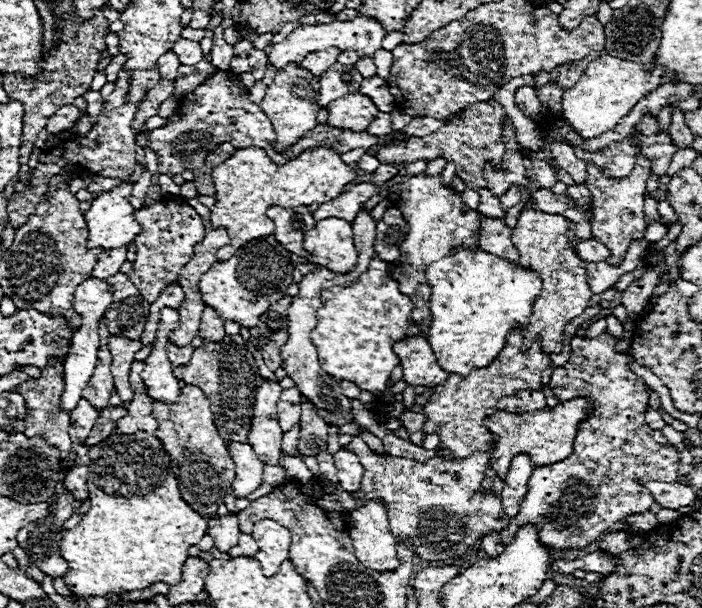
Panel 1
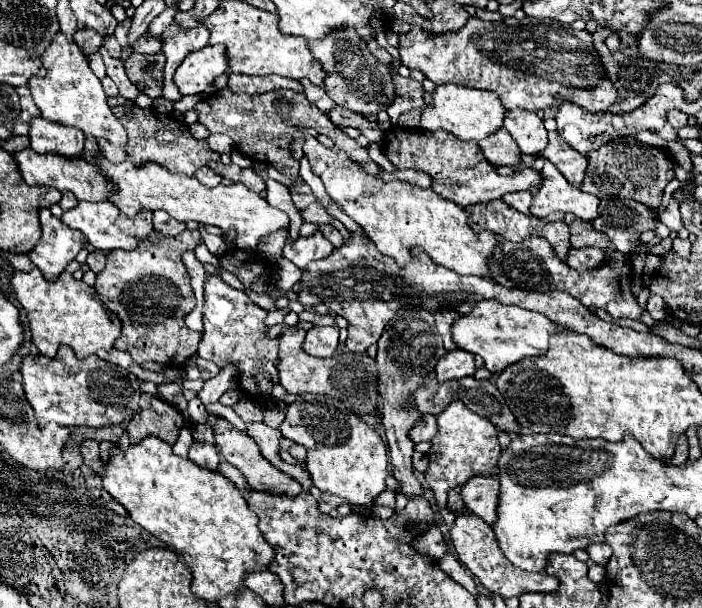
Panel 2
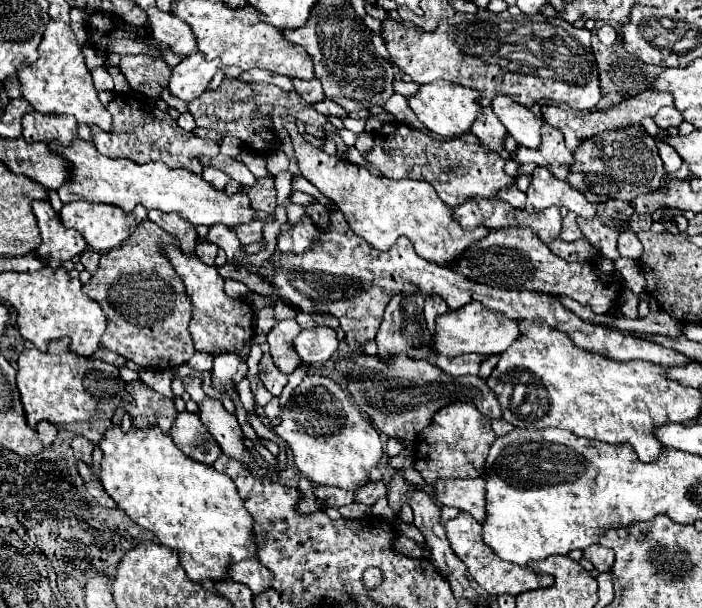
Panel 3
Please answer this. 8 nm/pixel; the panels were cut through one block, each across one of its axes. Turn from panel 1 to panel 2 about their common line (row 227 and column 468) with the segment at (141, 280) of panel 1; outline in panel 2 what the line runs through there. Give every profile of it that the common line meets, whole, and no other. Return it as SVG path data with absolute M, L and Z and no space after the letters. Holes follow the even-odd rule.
M394 126L386 134L384 154L390 158L390 162L398 170L414 168L414 170L428 172L434 178L434 182L432 182L434 192L438 192L442 198L456 202L458 206L490 202L490 200L502 198L508 192L530 190L532 186L540 186L544 182L542 172L532 170L532 168L516 170L510 176L496 174L496 168L490 166L490 162L486 162L478 142L462 142L462 140L454 138L454 134L446 134L446 130L428 132L422 128Z

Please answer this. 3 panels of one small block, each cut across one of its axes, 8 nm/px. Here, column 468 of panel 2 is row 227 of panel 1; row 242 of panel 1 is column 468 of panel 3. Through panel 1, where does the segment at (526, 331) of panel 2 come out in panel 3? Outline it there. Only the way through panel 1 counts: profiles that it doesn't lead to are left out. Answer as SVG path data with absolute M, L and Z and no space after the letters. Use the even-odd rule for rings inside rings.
M470 302L462 306L460 310L454 310L454 312L450 310L436 318L436 332L432 336L430 350L446 358L454 358L460 354L470 354L470 352L480 356L492 356L492 354L502 354L518 336L520 336L520 330L516 320L510 320L502 314L486 310L478 302Z

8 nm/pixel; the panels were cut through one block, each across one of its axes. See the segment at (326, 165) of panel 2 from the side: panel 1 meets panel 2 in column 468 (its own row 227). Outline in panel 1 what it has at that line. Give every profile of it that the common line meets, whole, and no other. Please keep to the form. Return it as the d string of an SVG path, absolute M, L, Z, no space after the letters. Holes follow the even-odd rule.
M238 148L234 156L214 168L212 180L216 186L218 204L212 210L212 224L224 226L230 234L230 246L218 250L218 260L228 260L242 244L262 238L274 232L274 222L266 216L270 206L294 208L324 204L342 194L344 186L356 180L356 172L350 164L342 160L342 154L334 148L316 148L312 152L302 152L298 158L288 160L278 166L268 160L262 148Z

